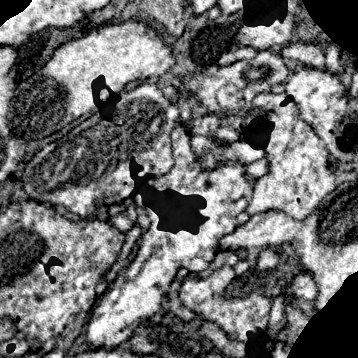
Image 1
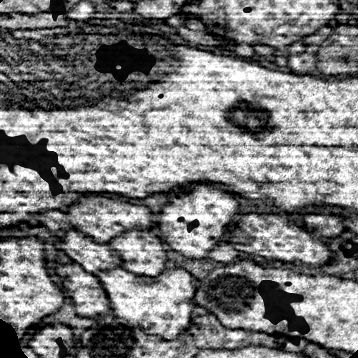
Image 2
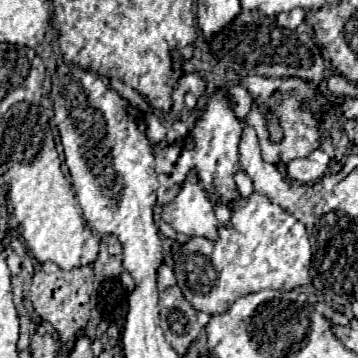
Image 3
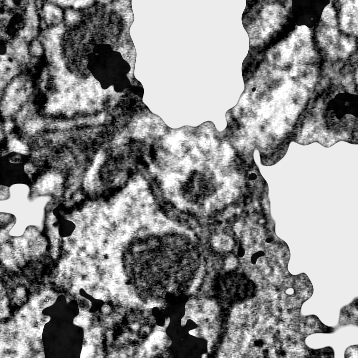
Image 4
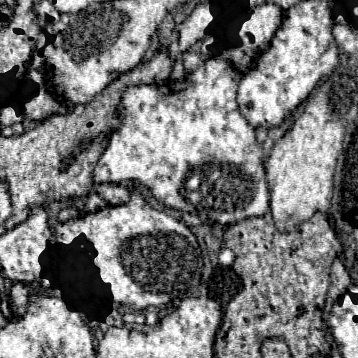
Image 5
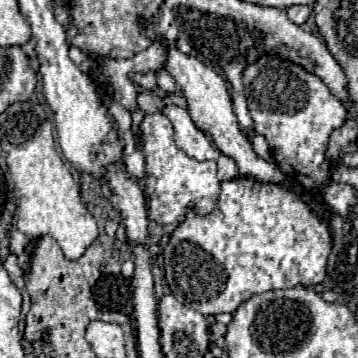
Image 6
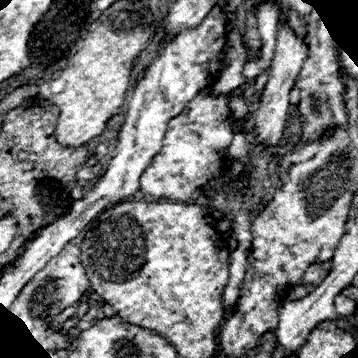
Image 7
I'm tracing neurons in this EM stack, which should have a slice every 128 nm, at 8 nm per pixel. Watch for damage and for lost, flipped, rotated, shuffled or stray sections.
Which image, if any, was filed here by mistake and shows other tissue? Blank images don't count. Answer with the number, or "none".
2

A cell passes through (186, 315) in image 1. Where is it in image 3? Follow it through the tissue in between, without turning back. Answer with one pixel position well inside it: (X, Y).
(241, 97)

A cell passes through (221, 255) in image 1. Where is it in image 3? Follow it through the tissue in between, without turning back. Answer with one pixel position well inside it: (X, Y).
(290, 98)

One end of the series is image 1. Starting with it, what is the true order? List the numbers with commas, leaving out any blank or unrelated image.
1, 3, 6, 7, 4, 5

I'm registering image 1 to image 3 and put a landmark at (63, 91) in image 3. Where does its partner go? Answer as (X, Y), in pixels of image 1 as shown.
(34, 171)

